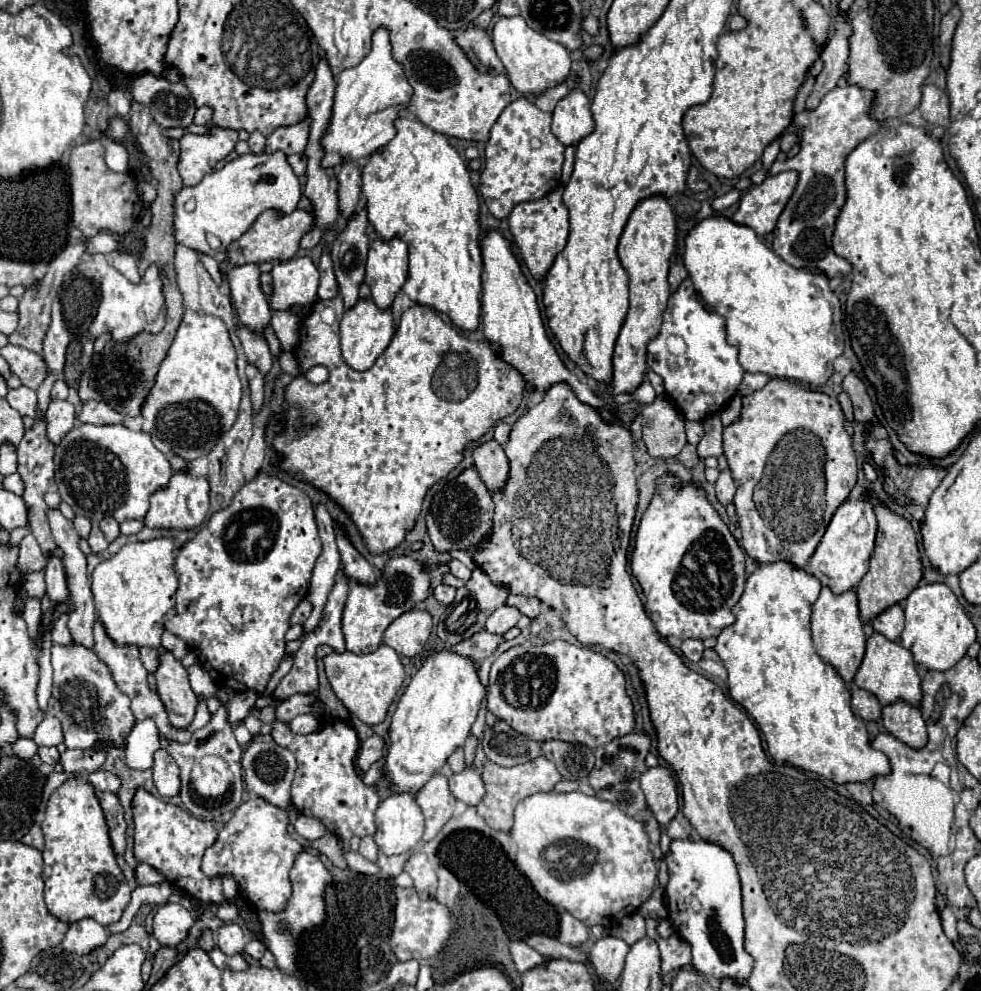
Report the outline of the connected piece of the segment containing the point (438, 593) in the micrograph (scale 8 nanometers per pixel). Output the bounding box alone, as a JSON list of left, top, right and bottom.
[432,584,456,604]

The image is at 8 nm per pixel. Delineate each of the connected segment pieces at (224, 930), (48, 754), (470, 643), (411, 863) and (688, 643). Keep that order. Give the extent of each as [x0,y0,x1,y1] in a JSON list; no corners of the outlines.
[[216,922,246,956],[38,748,60,766],[450,630,504,662],[404,850,438,900],[682,638,704,662]]

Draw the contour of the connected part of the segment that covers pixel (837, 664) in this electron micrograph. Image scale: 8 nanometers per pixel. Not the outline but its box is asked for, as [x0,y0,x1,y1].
[811,588,866,682]

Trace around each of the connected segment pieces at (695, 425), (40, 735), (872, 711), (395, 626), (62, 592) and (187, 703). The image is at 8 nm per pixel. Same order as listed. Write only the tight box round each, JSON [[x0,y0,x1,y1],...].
[[686,422,704,444],[32,714,62,746],[852,688,882,720],[384,610,432,656],[46,556,68,604],[154,646,196,728]]

